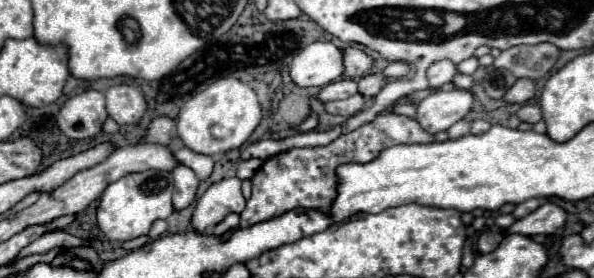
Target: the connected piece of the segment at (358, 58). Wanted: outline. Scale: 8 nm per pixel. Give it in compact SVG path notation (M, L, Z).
M345 47L343 49L343 65L345 71L343 75L349 79L361 79L369 69L371 69L371 57L365 55L361 49L355 47Z

